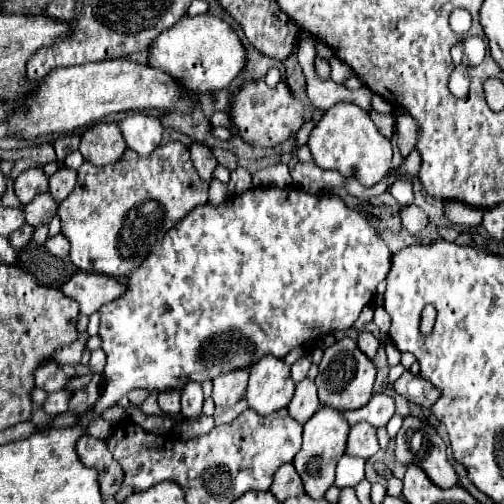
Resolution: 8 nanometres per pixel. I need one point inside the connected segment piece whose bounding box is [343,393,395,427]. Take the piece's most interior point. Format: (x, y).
(380, 409)

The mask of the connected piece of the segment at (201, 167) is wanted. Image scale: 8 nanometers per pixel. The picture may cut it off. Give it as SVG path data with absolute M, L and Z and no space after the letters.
M195 141L191 147L189 147L189 153L191 153L191 161L199 173L199 177L203 181L211 181L213 179L213 169L217 165L217 159L213 157L211 149L205 145L205 143L199 143Z

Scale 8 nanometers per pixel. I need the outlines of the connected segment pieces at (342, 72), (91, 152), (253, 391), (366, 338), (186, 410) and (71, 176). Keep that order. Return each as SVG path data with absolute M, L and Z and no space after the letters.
M331 59L331 81L335 83L343 83L347 73L351 73L351 67L347 63L343 63L341 59Z
M97 123L89 127L81 137L81 155L85 161L103 167L115 163L119 155L127 149L123 135L119 133L117 123Z
M271 355L259 359L249 369L249 387L245 399L259 415L269 415L287 407L293 397L295 383L291 379L291 367Z
M361 331L357 345L359 345L359 349L361 349L369 359L373 359L375 353L377 353L377 349L379 349L379 339L373 337L369 331Z
M189 381L183 391L181 391L181 415L185 419L195 419L201 415L201 409L203 409L203 389L201 389L201 383L195 383L195 381Z
M61 167L51 179L49 179L49 193L51 197L61 203L75 187L77 183L77 171L69 169L69 167Z

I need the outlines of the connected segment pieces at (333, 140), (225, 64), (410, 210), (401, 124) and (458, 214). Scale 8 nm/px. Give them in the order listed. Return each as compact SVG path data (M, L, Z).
M337 103L331 107L311 131L307 145L317 167L339 171L345 177L357 179L363 187L377 185L391 169L393 151L389 139L377 131L369 113L355 103Z
M211 13L197 17L185 15L175 27L169 27L155 43L151 43L147 65L165 71L191 93L207 93L229 87L235 75L245 67L245 49L237 33L223 19Z
M415 203L405 205L405 207L401 207L401 225L409 233L417 233L417 231L421 231L421 229L427 227L427 215Z
M401 115L397 117L397 145L403 157L407 157L413 149L415 149L415 141L417 141L417 123L415 119L411 119L409 115Z
M447 203L447 205L449 205L449 219L453 223L465 225L465 227L481 225L481 217L483 217L481 207L471 207L471 205L461 205L461 203Z

